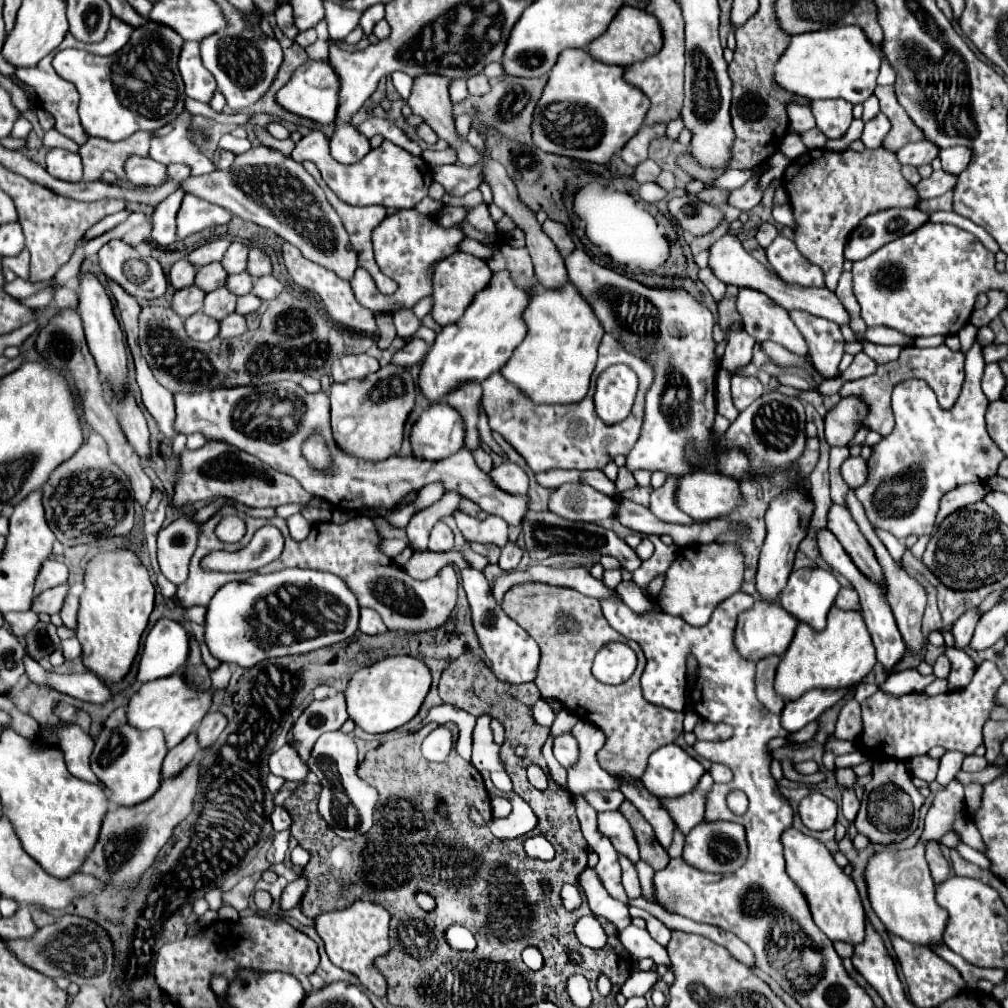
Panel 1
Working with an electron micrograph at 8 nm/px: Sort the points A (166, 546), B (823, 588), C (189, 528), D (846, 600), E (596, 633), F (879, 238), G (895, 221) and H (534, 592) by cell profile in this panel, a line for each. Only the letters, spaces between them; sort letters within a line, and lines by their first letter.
A C
B
D
E H
F G

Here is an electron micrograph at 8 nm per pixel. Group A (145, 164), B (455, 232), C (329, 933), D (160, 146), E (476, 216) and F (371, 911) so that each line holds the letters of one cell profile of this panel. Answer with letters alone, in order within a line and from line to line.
A
B
C F
D
E

